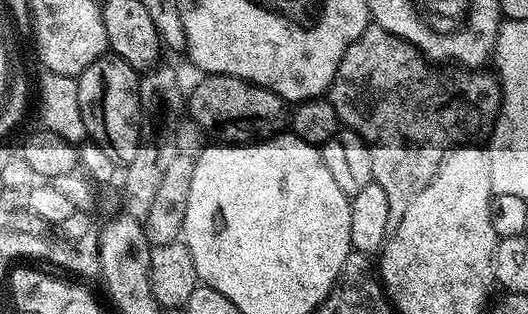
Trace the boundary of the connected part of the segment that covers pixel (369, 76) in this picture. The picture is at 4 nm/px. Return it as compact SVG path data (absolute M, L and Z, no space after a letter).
M372 23L366 31L362 31L362 35L358 35L356 45L364 48L361 53L357 51L349 51L346 55L342 55L342 63L338 63L338 71L332 80L332 86L328 88L326 99L334 107L334 111L338 115L341 126L345 129L352 129L368 144L370 149L370 163L372 164L372 179L378 183L378 187L382 187L382 191L386 191L386 195L390 199L390 211L394 215L403 213L405 205L414 200L416 196L423 191L424 188L436 178L438 167L442 163L444 154L449 150L457 147L467 146L475 139L479 133L483 135L491 134L493 125L496 124L496 114L500 111L500 82L491 72L488 73L471 73L471 68L456 67L451 73L451 68L441 67L439 64L433 63L416 48L415 45L408 41L403 41L398 35L394 35L390 31L386 31L381 25Z

